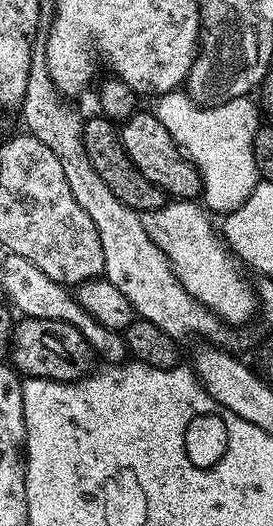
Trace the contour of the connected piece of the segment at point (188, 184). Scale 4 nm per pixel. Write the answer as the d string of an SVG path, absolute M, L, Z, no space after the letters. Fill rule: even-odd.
M135 112L120 126L123 148L131 158L131 164L174 200L194 200L202 193L202 176L197 166L185 157L174 143L168 128L160 124L157 113Z

